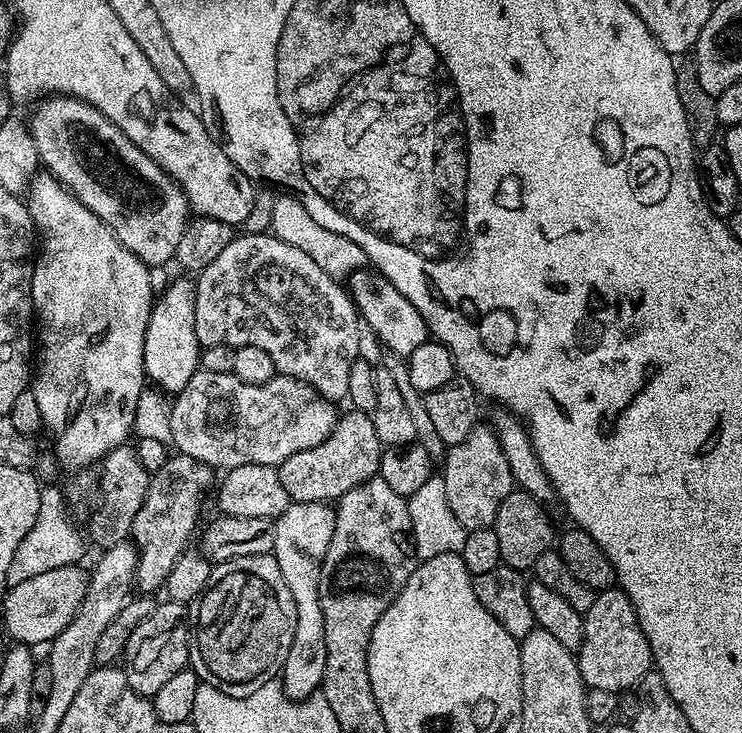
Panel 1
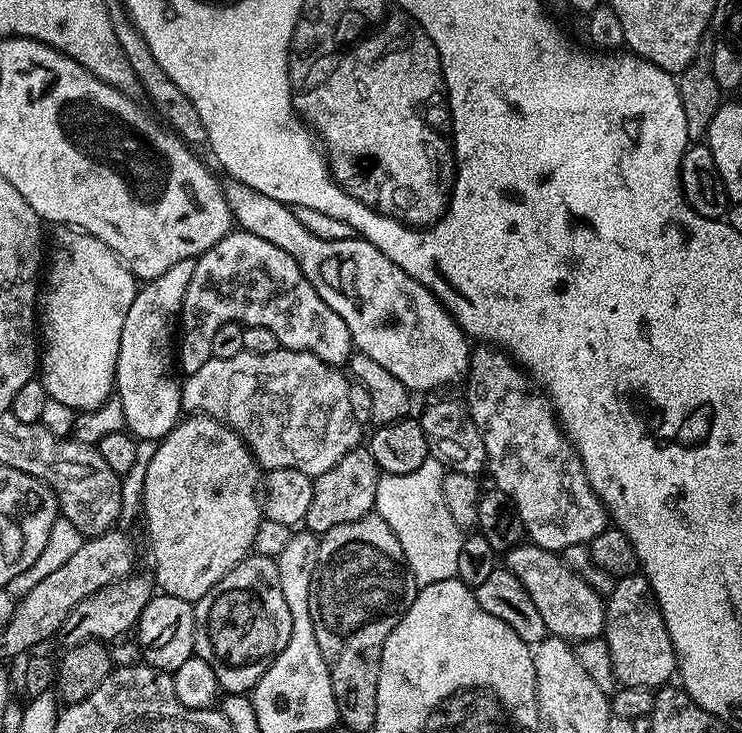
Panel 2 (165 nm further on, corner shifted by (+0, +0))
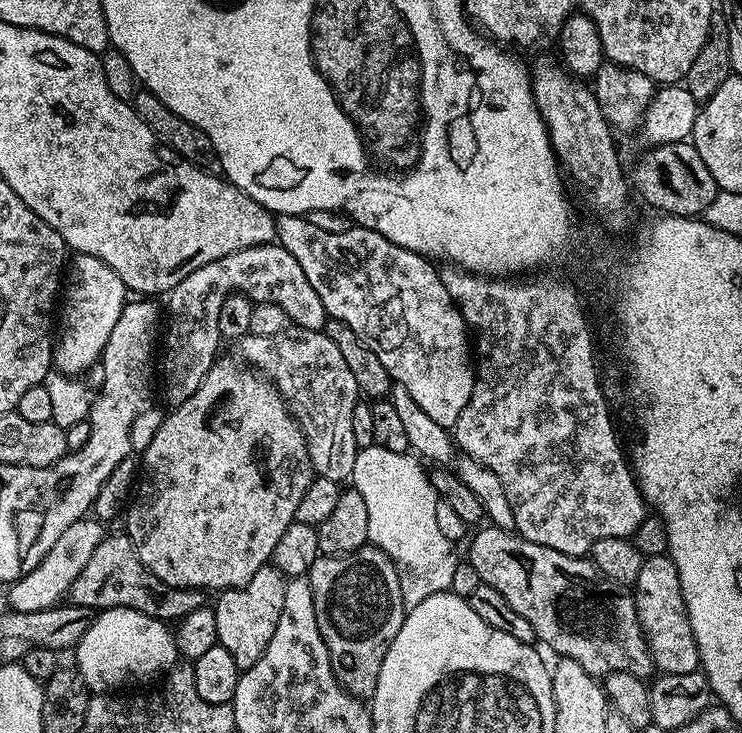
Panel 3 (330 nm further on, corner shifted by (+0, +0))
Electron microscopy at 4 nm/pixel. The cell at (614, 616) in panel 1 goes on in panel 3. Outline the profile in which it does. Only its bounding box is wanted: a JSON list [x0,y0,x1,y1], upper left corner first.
[632,556,700,674]

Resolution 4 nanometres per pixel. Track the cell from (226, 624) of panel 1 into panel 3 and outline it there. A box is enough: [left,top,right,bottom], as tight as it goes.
[214,566,288,670]

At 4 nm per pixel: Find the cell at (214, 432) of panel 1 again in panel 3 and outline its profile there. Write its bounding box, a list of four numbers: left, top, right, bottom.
[238,326,358,482]

